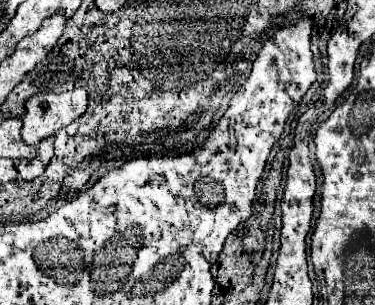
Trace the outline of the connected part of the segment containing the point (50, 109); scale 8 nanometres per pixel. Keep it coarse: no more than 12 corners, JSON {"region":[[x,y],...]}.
{"region":[[84,88],[26,102],[22,138],[38,144],[86,112]]}

